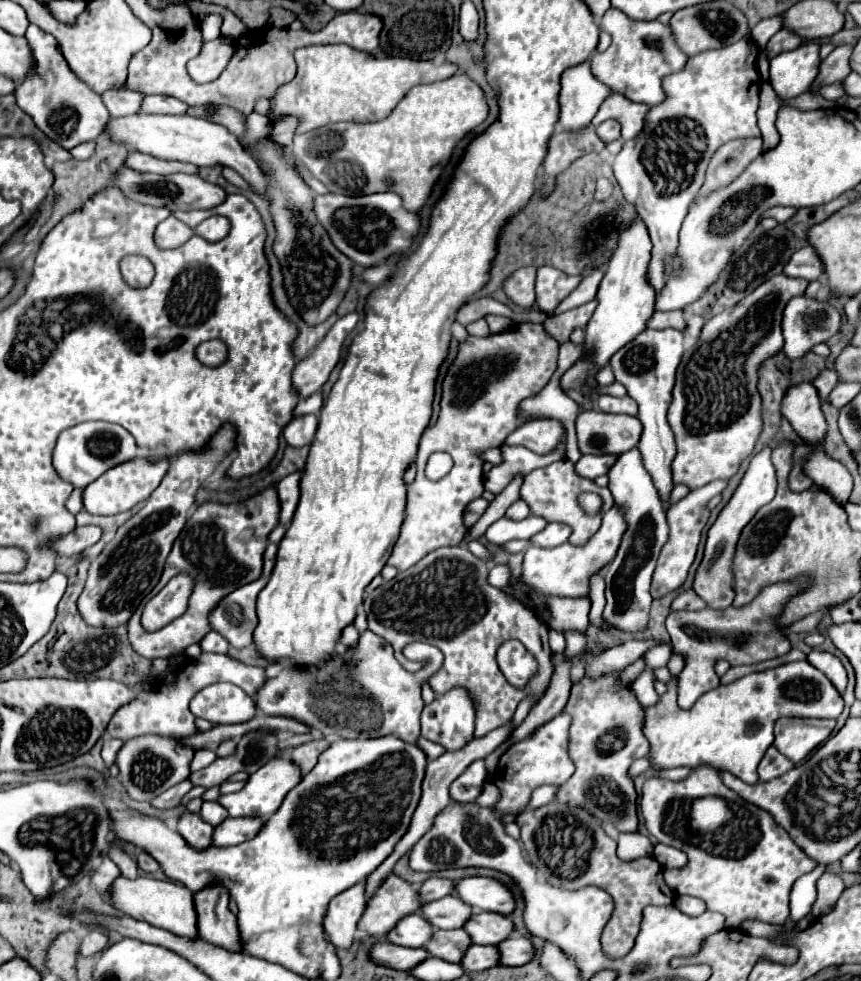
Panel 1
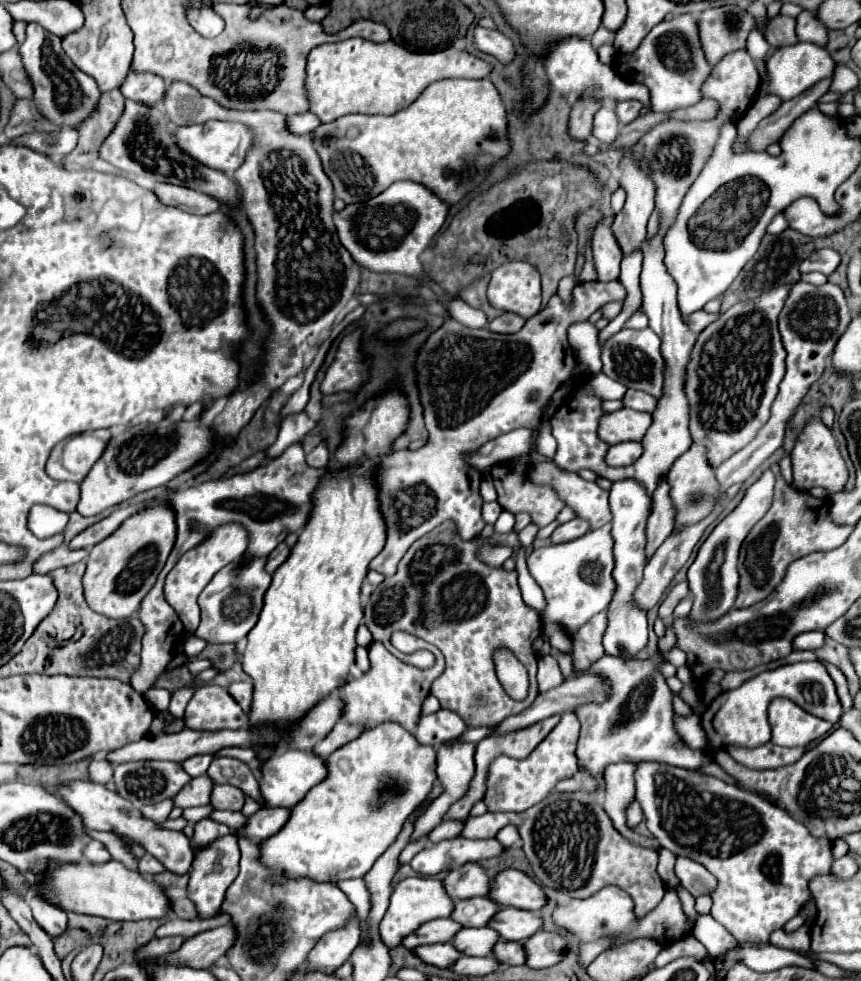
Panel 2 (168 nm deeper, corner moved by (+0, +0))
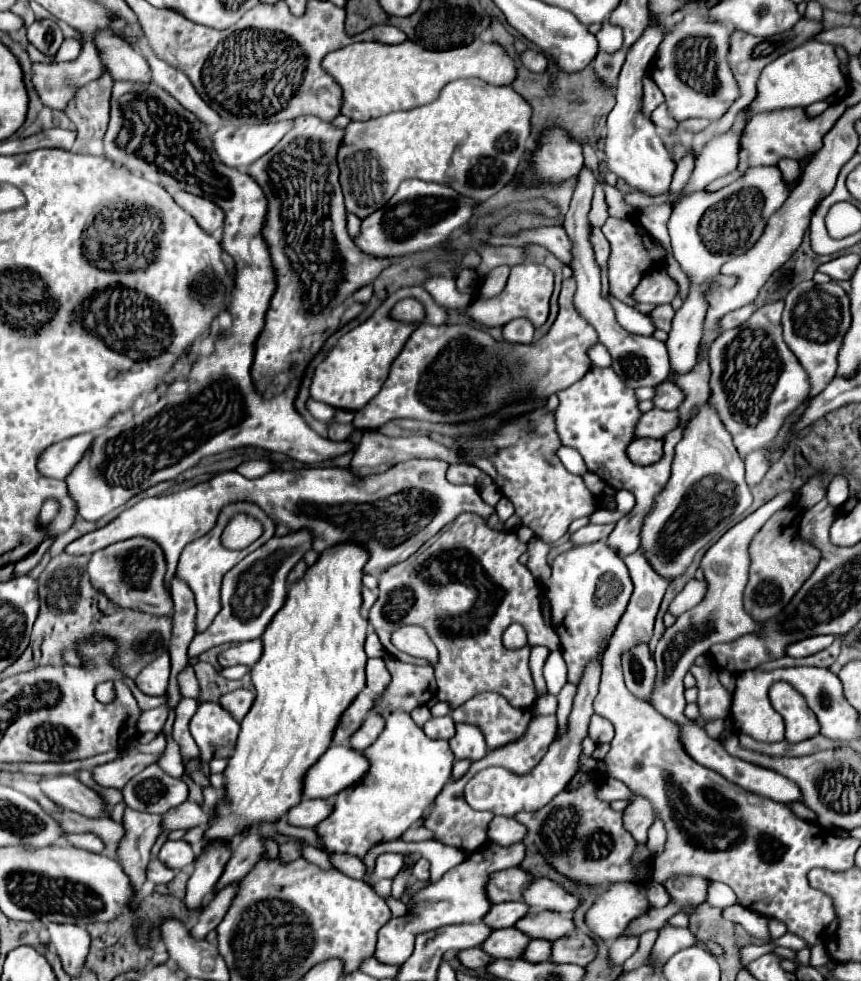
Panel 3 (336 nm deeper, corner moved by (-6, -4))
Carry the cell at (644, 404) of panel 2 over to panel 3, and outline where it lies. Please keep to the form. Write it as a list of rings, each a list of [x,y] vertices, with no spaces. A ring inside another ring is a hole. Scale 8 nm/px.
[[[666,381],[658,387],[658,397],[654,397],[654,405],[658,409],[678,409],[684,399],[686,399],[684,391],[676,383]]]

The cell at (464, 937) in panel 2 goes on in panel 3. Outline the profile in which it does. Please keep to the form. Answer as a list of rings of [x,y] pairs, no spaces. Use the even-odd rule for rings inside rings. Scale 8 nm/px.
[[[508,927],[508,929],[494,931],[486,939],[486,945],[482,945],[482,949],[488,951],[492,957],[494,955],[520,955],[522,957],[528,943],[530,943],[530,937],[526,933],[522,933],[516,927]]]

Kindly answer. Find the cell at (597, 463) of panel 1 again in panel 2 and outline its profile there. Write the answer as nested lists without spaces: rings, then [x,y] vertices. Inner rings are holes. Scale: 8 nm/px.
[[[626,441],[620,445],[612,445],[604,459],[610,467],[624,467],[624,465],[630,465],[632,461],[636,461],[640,455],[642,455],[642,445]]]

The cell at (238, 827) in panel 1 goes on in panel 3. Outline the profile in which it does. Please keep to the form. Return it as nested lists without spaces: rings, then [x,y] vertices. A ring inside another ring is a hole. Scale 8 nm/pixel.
[[[302,799],[294,809],[288,811],[288,823],[296,827],[316,827],[334,809],[332,799]]]

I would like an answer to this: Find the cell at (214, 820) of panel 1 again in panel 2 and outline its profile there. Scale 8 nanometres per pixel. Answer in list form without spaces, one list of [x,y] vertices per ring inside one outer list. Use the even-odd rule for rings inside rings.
[[[206,817],[206,819],[202,819],[202,821],[198,821],[198,823],[194,825],[192,845],[194,845],[194,847],[196,847],[196,845],[208,845],[208,841],[212,841],[212,837],[222,837],[222,835],[228,835],[228,833],[230,833],[228,825],[218,823],[218,821]]]

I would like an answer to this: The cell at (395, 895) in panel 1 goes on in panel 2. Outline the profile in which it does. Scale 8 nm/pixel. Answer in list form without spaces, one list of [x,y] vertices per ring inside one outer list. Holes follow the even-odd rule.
[[[410,877],[400,881],[390,897],[390,907],[380,923],[380,937],[388,947],[396,947],[402,937],[416,931],[424,921],[448,917],[454,909],[454,901],[444,893],[444,885],[438,879],[426,879],[426,877]]]

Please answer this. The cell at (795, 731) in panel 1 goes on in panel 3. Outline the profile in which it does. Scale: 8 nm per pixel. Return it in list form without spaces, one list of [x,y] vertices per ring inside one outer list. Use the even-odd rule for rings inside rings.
[[[776,681],[768,691],[772,707],[784,717],[786,739],[790,743],[804,741],[806,737],[818,735],[818,721],[806,699],[786,681]]]

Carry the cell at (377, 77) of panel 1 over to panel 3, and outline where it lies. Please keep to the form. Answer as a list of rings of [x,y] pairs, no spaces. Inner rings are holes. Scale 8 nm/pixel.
[[[480,39],[448,51],[428,51],[414,41],[404,41],[400,45],[352,43],[328,53],[322,63],[346,93],[342,115],[356,121],[368,121],[432,103],[438,99],[442,87],[456,79],[478,77],[492,85],[510,85],[516,79],[516,63],[506,49],[498,43],[484,43]]]

